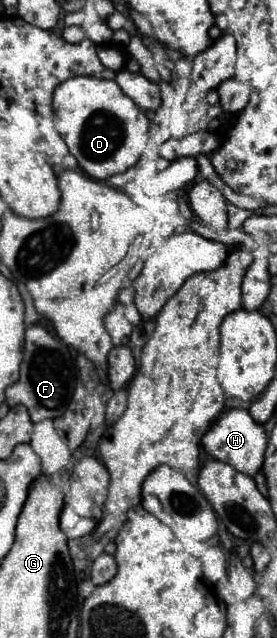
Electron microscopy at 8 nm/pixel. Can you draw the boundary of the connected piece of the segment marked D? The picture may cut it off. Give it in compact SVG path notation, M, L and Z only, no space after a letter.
M73 76L61 82L53 92L53 112L55 128L69 152L77 158L79 168L95 180L109 180L135 166L149 138L145 112L113 80Z

